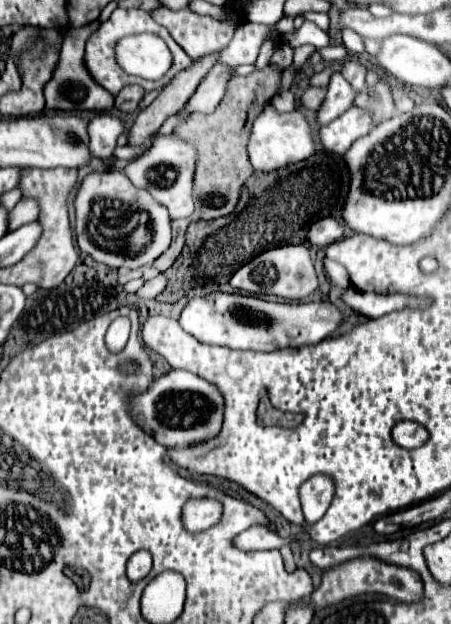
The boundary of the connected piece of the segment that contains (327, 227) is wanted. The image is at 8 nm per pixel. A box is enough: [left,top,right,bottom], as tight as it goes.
[308,218,346,246]

